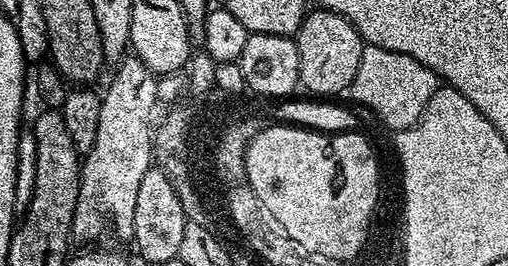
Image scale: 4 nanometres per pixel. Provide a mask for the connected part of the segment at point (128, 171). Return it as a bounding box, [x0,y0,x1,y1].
[71,57,159,245]

